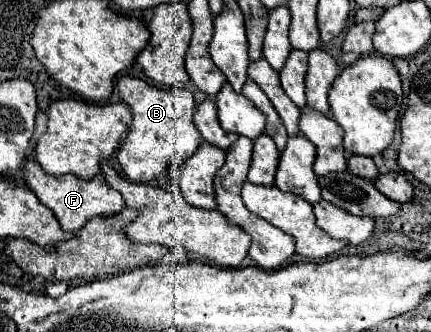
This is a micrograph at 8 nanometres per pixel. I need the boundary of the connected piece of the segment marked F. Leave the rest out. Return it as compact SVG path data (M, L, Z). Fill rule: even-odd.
M30 159L24 165L24 179L26 179L28 187L36 193L40 203L44 203L48 209L54 211L54 215L60 221L60 227L64 231L78 231L92 217L110 217L110 215L116 215L122 209L126 209L124 199L106 183L102 173L98 173L90 181L78 179L74 175L48 175L42 171L38 161Z

